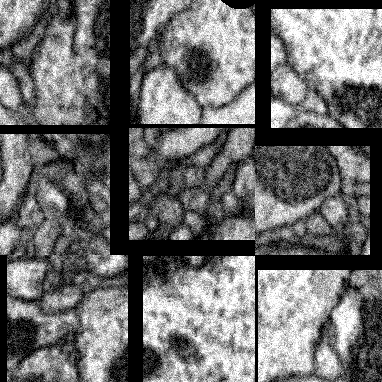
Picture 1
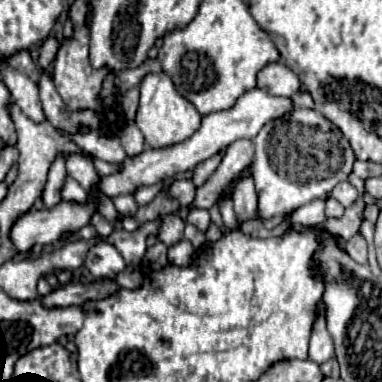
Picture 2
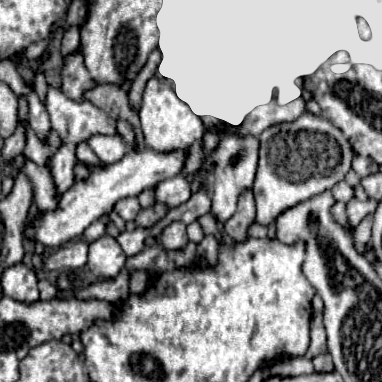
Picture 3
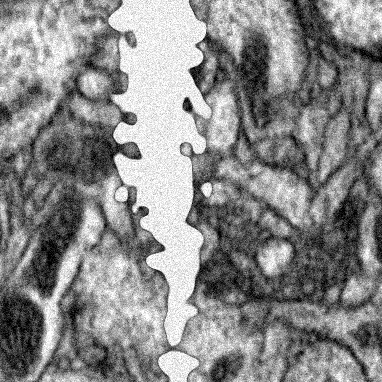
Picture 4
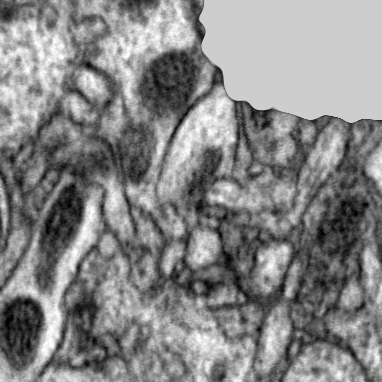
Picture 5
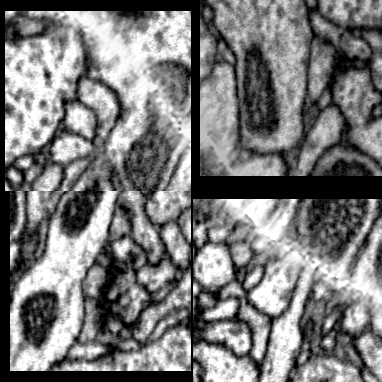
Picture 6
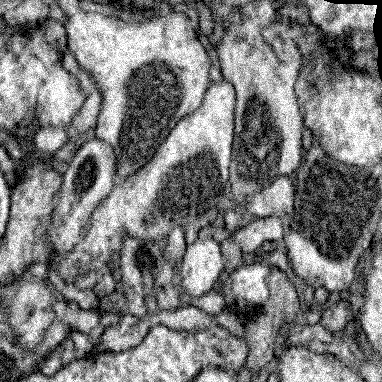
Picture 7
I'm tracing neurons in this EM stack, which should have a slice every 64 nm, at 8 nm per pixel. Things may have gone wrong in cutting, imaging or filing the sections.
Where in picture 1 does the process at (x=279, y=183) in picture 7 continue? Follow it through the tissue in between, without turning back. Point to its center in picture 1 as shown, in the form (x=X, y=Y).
(x=193, y=176)

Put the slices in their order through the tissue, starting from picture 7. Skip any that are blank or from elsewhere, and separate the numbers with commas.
7, 6, 5, 4, 3, 2, 1

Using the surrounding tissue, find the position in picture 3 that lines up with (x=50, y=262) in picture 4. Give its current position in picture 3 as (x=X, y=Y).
(x=331, y=262)

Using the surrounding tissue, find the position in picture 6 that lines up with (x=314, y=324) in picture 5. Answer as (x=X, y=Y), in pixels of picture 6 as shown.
(x=322, y=337)

